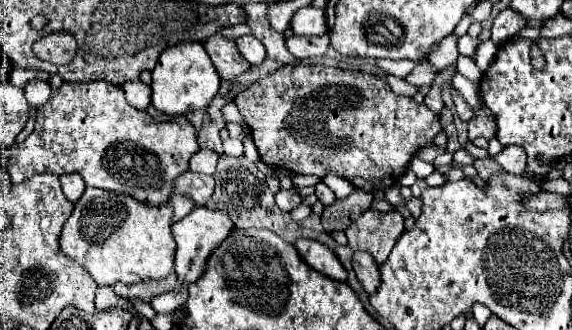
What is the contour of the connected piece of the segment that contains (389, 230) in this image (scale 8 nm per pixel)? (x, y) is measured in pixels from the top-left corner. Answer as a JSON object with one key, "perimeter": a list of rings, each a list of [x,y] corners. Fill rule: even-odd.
{"perimeter":[[[368,209],[356,223],[346,229],[348,245],[354,251],[370,253],[378,265],[386,261],[398,237],[404,231],[404,217],[400,211],[392,209],[388,213],[380,213]]]}

